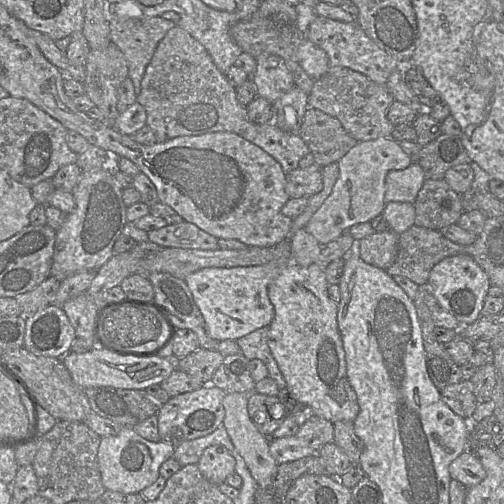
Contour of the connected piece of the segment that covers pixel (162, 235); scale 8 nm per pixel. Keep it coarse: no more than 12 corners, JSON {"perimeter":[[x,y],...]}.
{"perimeter":[[182,221],[151,230],[163,248],[219,249],[218,238]]}

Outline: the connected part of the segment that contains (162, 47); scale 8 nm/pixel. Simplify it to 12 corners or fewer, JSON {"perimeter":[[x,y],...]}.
{"perimeter":[[170,29],[137,102],[159,143],[254,124],[205,47]]}

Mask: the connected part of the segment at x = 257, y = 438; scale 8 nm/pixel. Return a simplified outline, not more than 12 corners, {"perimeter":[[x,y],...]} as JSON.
{"perimeter":[[249,394],[225,395],[223,426],[258,486],[278,464],[247,409]]}

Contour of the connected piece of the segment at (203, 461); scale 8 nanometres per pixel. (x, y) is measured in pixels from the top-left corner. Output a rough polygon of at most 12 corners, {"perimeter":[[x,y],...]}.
{"perimeter":[[223,445],[207,447],[197,463],[217,486],[235,472]]}

